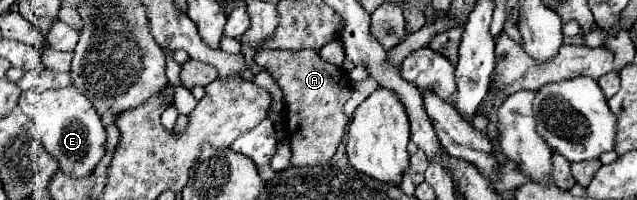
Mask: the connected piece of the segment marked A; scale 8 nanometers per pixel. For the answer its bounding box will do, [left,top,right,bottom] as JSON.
[254,50,350,166]

